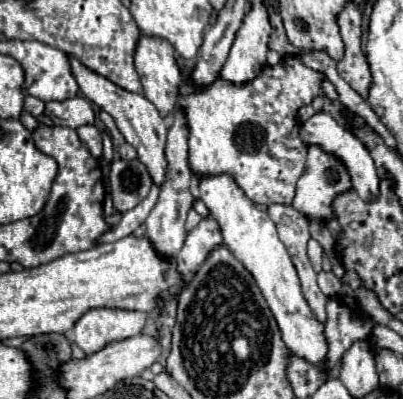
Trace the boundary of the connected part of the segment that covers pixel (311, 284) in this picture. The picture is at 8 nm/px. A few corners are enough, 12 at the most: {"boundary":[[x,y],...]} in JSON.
{"boundary":[[269,206],[279,240],[293,260],[305,300],[325,322],[327,298],[307,256],[307,216]]}

